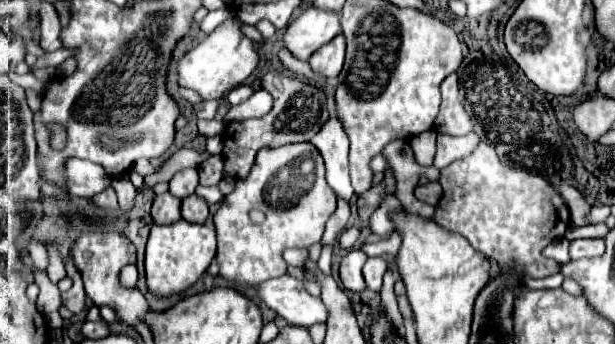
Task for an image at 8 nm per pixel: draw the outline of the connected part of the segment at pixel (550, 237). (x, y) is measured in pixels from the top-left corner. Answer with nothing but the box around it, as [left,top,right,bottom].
[433,140,569,278]

